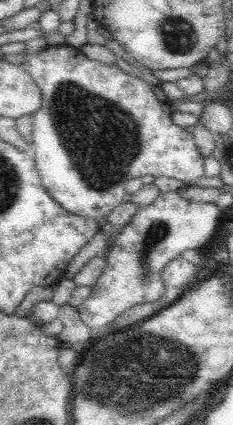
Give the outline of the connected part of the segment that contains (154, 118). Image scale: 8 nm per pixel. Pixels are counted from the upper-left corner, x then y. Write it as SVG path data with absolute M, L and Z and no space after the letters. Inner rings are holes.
M67 44L49 46L43 52L25 54L25 56L27 56L25 64L19 64L19 66L23 66L31 74L31 78L35 80L35 84L43 92L43 104L41 104L41 108L37 112L33 112L33 134L29 138L31 140L31 154L35 158L35 164L37 164L37 170L39 170L39 176L43 180L45 190L51 194L51 198L55 200L55 204L59 204L65 210L65 214L71 214L75 218L87 218L87 220L93 220L93 222L107 220L107 216L123 204L123 196L127 194L125 192L125 182L131 180L131 178L143 178L147 174L151 174L155 178L165 176L165 178L177 178L185 186L197 184L201 178L205 178L205 156L197 148L195 136L187 134L181 126L173 124L173 120L171 120L171 114L173 114L173 110L171 110L171 98L157 84L145 84L139 78L125 74L119 66L113 66L113 64L109 66L109 64L101 64L97 60L91 60L91 58L87 58L83 54L81 48L71 48Z

